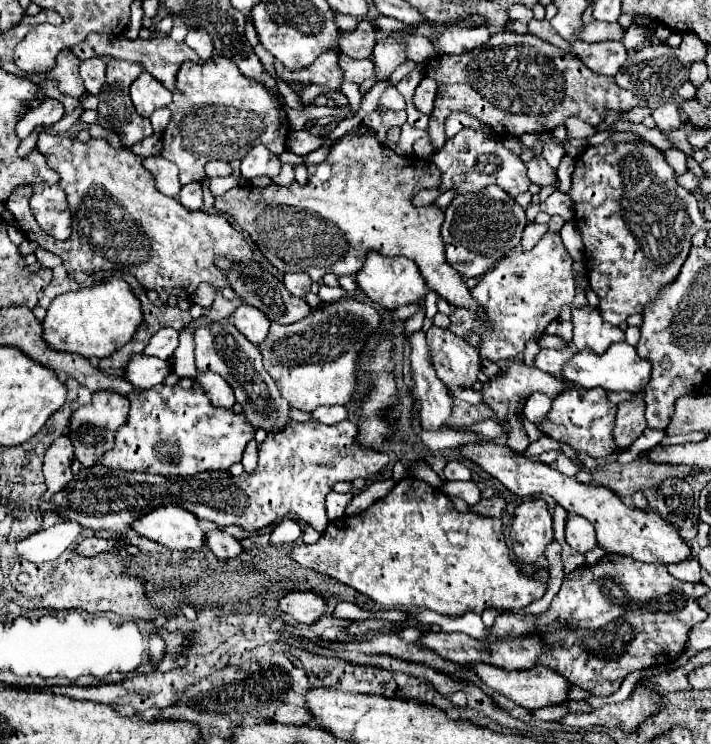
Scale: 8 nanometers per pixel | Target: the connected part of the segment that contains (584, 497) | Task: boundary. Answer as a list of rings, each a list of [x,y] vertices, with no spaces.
[[[477,442],[459,448],[459,454],[477,462],[485,472],[495,476],[509,492],[517,496],[533,496],[533,494],[549,494],[555,498],[569,514],[579,514],[587,518],[597,532],[597,544],[611,554],[623,554],[631,556],[641,562],[681,562],[691,554],[691,548],[683,542],[675,526],[671,526],[667,520],[653,512],[643,512],[637,508],[629,508],[623,504],[623,500],[613,494],[611,490],[603,486],[591,486],[591,484],[579,484],[575,478],[569,478],[561,474],[559,470],[551,468],[549,464],[543,464],[539,460],[523,458],[519,452],[511,450],[509,446],[501,446],[497,442]]]

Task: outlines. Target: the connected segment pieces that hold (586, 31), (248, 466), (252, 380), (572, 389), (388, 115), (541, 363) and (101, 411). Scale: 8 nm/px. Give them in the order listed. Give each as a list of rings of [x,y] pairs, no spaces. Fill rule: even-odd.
[[[591,22],[581,30],[581,38],[585,42],[603,42],[603,40],[623,40],[625,30],[615,22]]]
[[[251,440],[243,452],[243,460],[241,460],[245,472],[253,472],[253,468],[257,468],[257,444],[255,440]]]
[[[213,322],[195,330],[195,362],[199,372],[215,372],[233,388],[237,404],[243,406],[243,416],[253,428],[265,428],[269,434],[283,432],[289,424],[291,404],[281,396],[277,384],[267,374],[261,362],[261,352],[233,324]]]
[[[571,384],[567,388],[567,392],[563,392],[561,396],[557,396],[553,400],[553,408],[549,412],[547,422],[541,424],[541,432],[561,444],[569,444],[571,448],[575,448],[579,452],[587,452],[587,454],[591,452],[593,458],[607,458],[617,452],[613,448],[613,438],[611,438],[617,406],[613,402],[609,402],[607,392],[601,392],[601,388],[593,388],[591,398],[579,390],[585,390],[585,388]]]
[[[375,110],[375,112],[367,114],[363,122],[365,122],[367,126],[371,126],[371,128],[377,132],[377,138],[381,140],[381,144],[385,144],[389,130],[395,128],[395,126],[403,126],[405,120],[407,120],[405,110],[387,110],[387,112]]]
[[[567,346],[563,350],[541,350],[535,358],[535,366],[547,374],[553,374],[553,376],[561,376],[561,370],[563,370],[563,364],[573,356],[573,348]]]
[[[99,390],[93,392],[93,400],[87,406],[79,406],[71,416],[71,442],[75,446],[75,456],[83,466],[97,464],[107,450],[115,444],[115,432],[127,422],[129,414],[129,400],[125,396],[119,396],[111,390]]]

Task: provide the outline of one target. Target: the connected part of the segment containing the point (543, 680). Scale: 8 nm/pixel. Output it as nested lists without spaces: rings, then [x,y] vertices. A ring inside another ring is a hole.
[[[467,664],[463,666],[471,672],[475,672],[483,684],[487,684],[489,688],[493,688],[495,692],[511,698],[515,704],[523,706],[523,708],[543,708],[549,704],[563,704],[567,700],[567,690],[571,688],[571,684],[567,680],[561,680],[561,676],[557,676],[555,672],[549,672],[549,668],[531,668],[525,672],[509,672],[491,664]]]

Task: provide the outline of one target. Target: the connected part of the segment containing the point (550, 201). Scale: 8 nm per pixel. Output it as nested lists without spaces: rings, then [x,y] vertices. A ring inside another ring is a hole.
[[[555,190],[545,202],[541,202],[541,210],[551,216],[553,214],[561,216],[565,222],[573,222],[573,216],[575,216],[573,200],[567,194],[563,194],[561,190]]]

